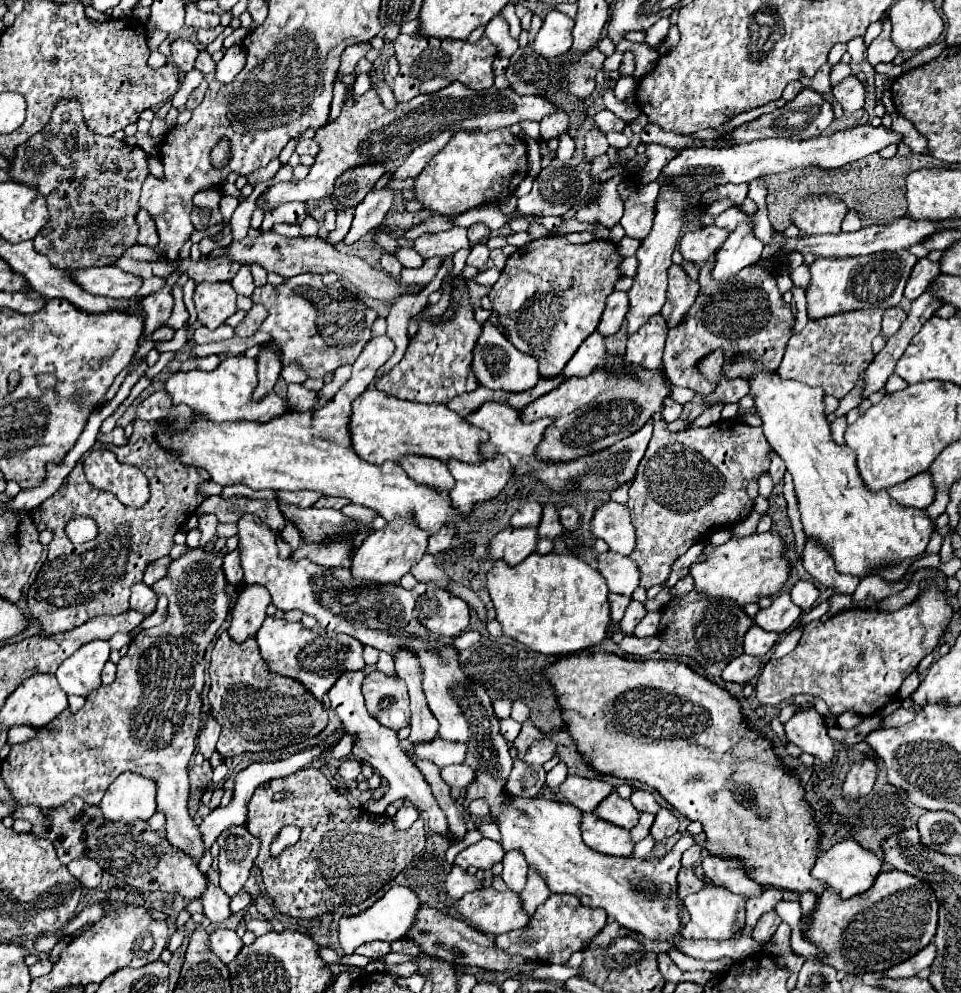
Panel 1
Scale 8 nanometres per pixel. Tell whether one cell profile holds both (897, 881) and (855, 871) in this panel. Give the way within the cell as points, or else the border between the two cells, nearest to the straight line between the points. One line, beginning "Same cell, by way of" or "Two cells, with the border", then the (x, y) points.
Two cells, with the border (828, 887), (836, 890), (841, 898), (854, 898), (870, 890), (870, 887), (873, 887), (877, 876), (882, 871)

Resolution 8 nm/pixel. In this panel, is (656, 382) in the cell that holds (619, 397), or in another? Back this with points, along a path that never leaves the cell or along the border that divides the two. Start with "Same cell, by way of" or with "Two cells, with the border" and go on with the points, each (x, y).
Same cell, by way of (640, 392)

